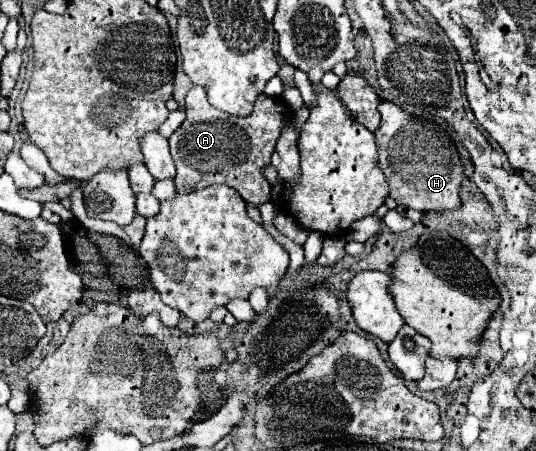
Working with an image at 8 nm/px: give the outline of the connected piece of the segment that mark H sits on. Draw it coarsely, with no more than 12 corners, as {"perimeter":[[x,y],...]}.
{"perimeter":[[391,102],[375,132],[389,196],[459,208],[463,168],[439,126]]}

